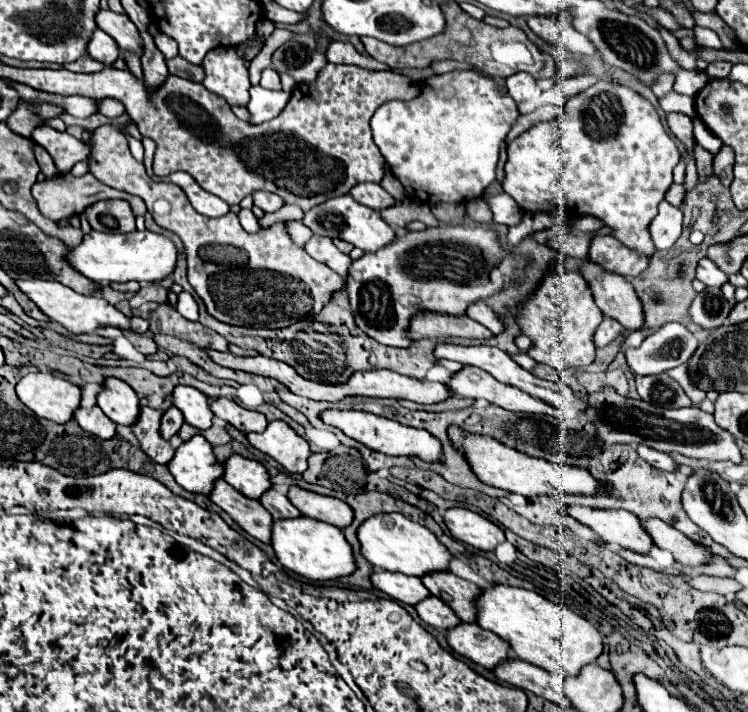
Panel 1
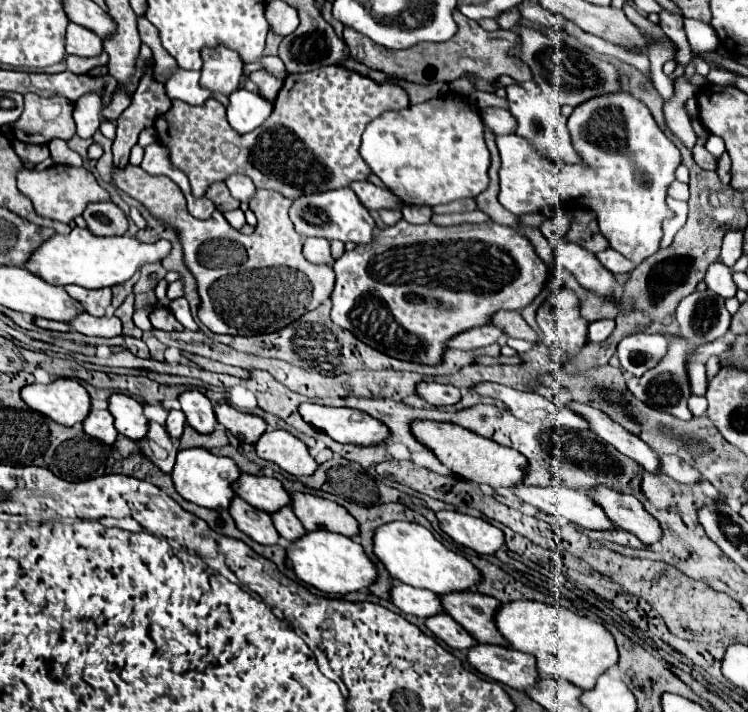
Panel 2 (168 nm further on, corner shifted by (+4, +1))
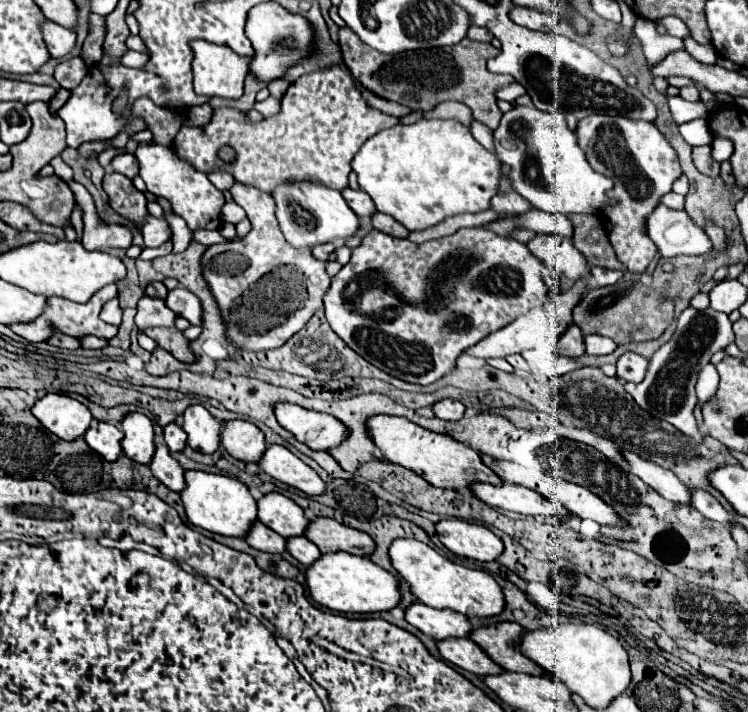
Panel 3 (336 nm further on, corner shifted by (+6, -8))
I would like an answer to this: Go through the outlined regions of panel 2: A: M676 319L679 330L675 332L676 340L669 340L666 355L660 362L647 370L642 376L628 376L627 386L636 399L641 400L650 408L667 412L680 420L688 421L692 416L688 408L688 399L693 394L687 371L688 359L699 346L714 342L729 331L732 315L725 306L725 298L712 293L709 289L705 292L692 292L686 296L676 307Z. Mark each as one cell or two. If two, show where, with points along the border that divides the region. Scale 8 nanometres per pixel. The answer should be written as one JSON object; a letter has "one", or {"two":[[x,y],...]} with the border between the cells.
{"A":"one"}

